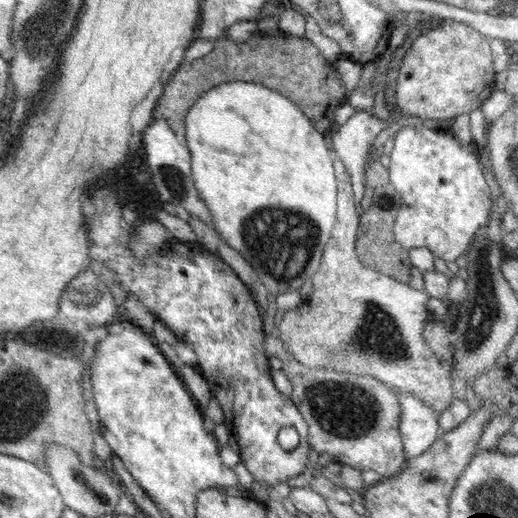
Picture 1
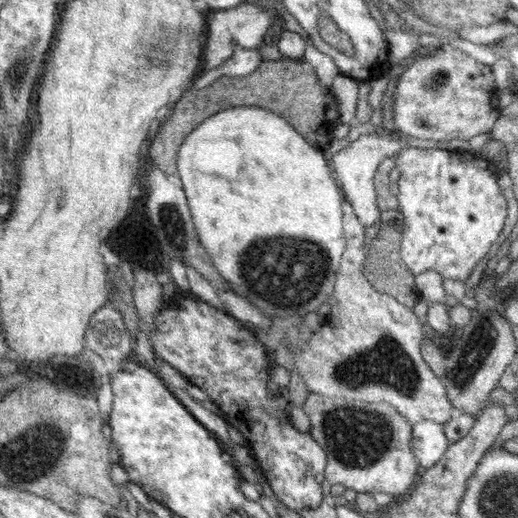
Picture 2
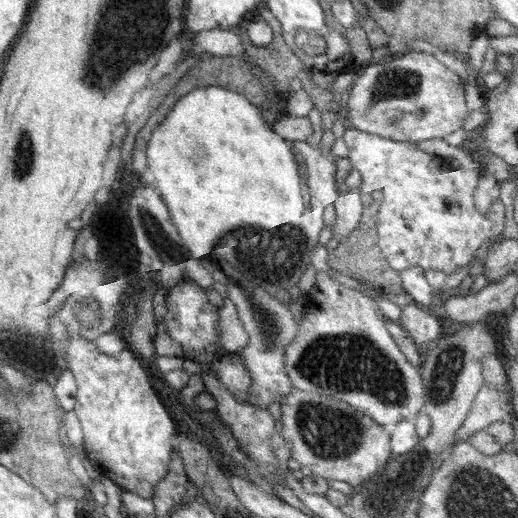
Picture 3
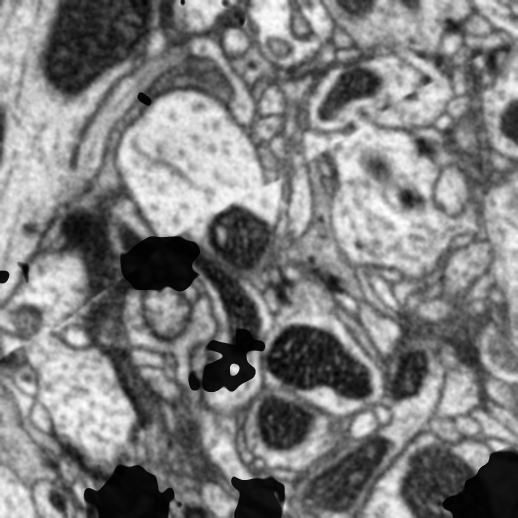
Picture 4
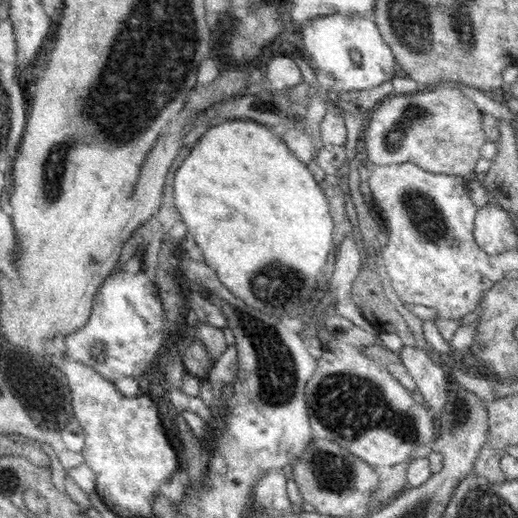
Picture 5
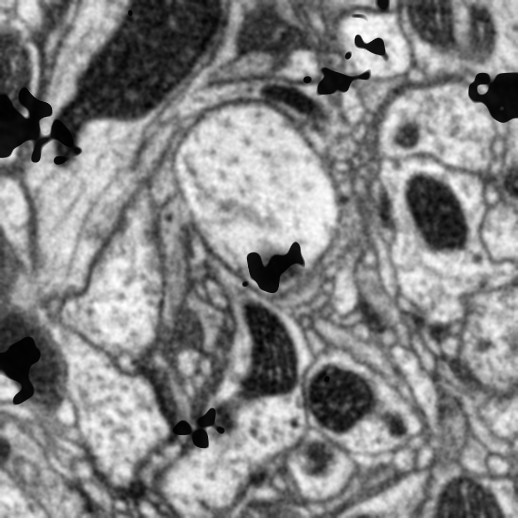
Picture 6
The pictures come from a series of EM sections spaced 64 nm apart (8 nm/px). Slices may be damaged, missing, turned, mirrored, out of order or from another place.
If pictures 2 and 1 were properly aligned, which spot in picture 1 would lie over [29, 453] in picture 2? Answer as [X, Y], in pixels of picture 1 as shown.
[10, 409]

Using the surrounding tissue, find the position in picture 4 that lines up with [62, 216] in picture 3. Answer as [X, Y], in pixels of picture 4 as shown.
[24, 221]

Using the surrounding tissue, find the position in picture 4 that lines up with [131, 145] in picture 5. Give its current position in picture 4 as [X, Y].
[73, 104]

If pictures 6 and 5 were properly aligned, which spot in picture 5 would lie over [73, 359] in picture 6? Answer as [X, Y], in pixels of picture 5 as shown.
[81, 384]

